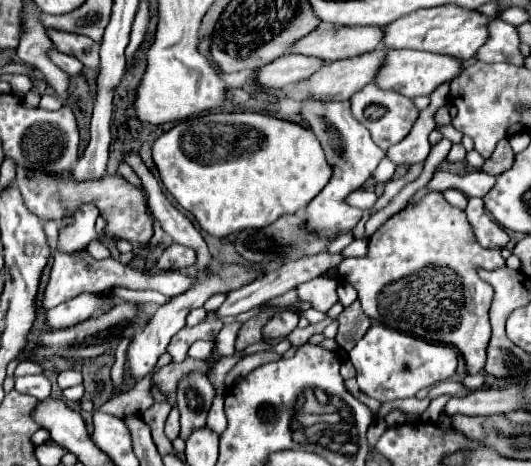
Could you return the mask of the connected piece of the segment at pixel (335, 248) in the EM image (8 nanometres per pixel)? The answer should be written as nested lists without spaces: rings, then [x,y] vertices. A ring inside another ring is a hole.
[[[352,232],[341,233],[329,243],[328,251],[330,251],[330,253],[339,253],[352,241],[354,241]]]

